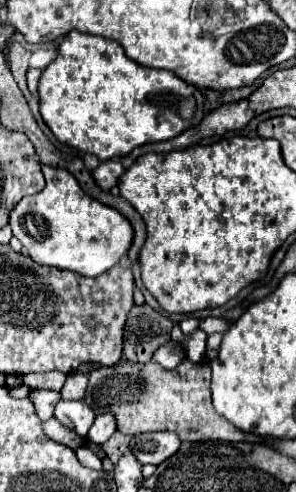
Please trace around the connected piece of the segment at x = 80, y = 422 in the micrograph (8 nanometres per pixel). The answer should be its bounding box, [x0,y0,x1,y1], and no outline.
[53,400,93,438]

